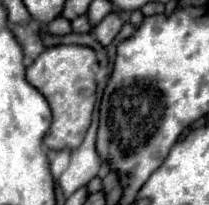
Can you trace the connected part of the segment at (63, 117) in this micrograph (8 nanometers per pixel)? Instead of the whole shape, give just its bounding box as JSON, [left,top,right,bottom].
[26,46,96,152]

